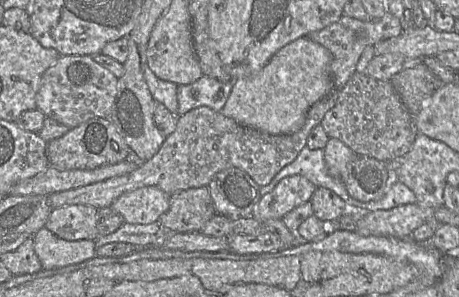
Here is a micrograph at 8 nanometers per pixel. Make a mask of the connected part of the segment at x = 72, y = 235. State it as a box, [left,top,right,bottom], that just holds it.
[46,205,99,241]

